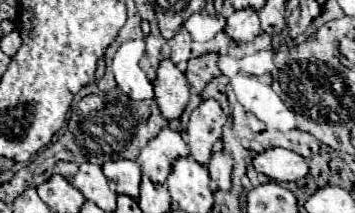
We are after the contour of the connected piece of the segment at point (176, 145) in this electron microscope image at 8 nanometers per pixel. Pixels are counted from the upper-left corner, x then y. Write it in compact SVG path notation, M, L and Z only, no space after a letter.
M163 127L161 133L143 147L137 163L151 177L153 183L165 183L167 175L171 173L171 163L183 155L189 155L189 147L183 141L181 133Z

